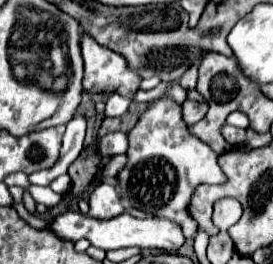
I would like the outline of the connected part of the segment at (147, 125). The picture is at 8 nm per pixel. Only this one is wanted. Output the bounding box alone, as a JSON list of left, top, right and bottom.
[102,98,226,240]

